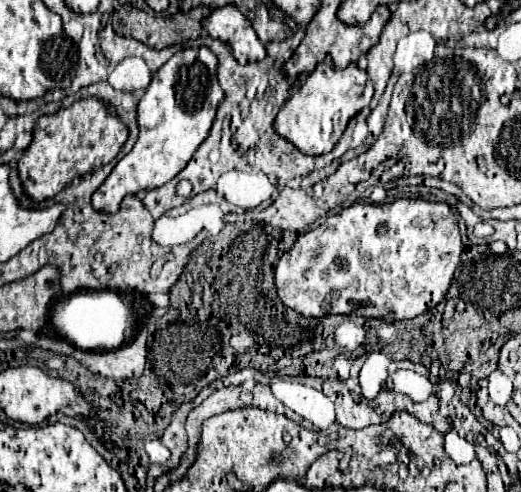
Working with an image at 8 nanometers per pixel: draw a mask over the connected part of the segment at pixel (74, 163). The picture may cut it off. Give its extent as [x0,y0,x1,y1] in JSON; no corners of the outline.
[18,97,128,201]

